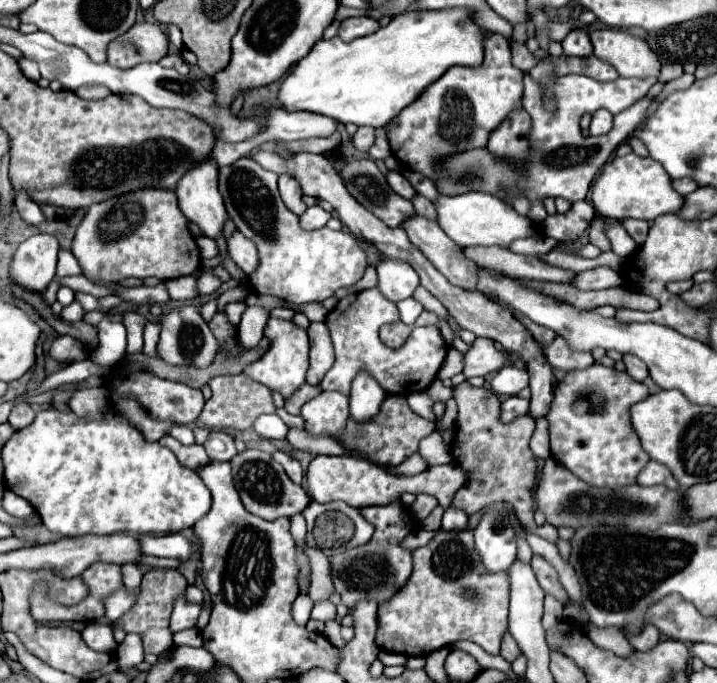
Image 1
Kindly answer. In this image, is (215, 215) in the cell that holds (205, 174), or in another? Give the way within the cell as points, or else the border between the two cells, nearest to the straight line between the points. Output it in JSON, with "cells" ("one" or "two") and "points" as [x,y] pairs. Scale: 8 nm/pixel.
{"cells":"one","points":[[205,196]]}

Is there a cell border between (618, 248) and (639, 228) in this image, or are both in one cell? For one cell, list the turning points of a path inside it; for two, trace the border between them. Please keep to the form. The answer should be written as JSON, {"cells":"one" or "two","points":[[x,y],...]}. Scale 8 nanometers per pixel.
{"cells":"two","points":[[622,220],[625,230],[627,230],[629,236],[631,236],[631,238],[633,238],[633,240],[637,243],[638,247]]}

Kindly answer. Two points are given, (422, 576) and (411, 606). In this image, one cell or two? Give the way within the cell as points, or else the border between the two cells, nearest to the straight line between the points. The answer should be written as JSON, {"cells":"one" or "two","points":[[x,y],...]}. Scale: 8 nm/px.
{"cells":"one","points":[[421,598]]}

